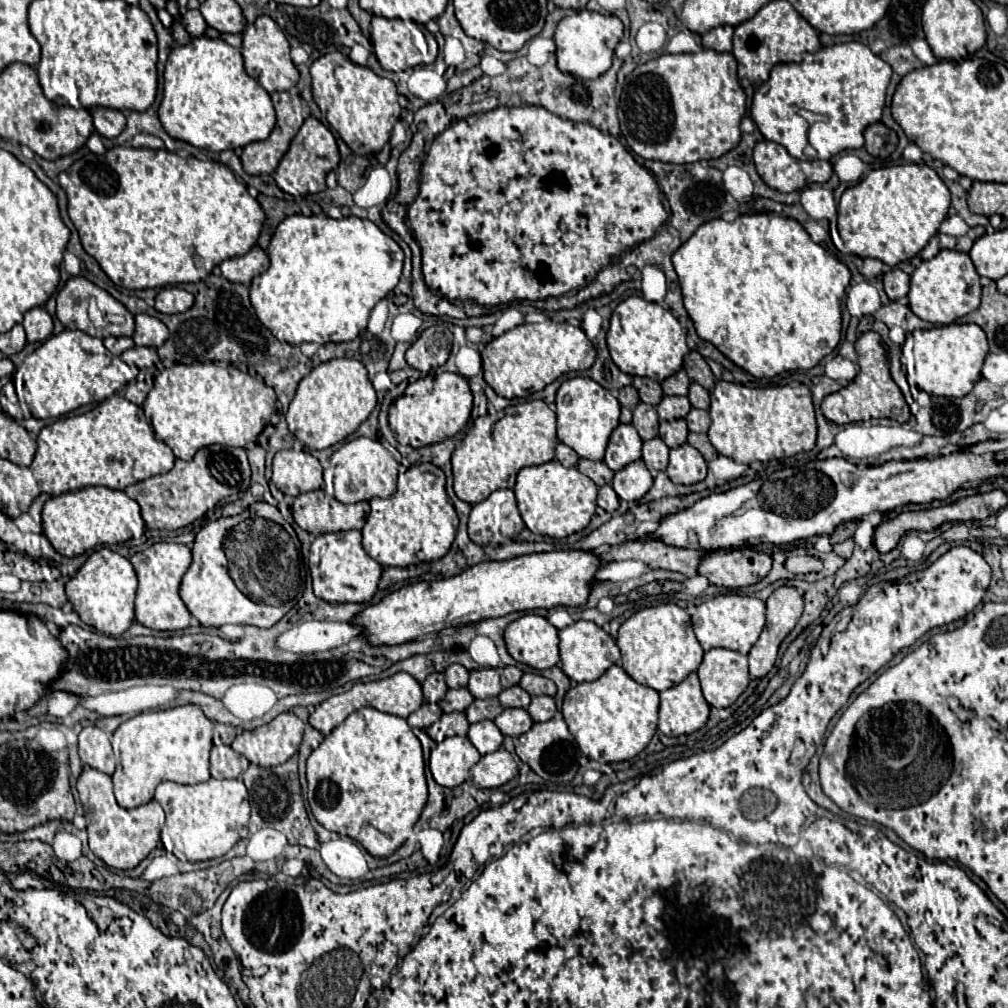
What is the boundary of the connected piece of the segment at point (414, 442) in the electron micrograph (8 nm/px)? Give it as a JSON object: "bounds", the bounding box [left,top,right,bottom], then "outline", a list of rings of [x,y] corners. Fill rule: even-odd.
{"bounds":[390,373,472,447],"outline":[[[460,373],[426,375],[416,383],[408,385],[404,395],[398,397],[390,407],[390,429],[400,445],[426,447],[454,437],[470,419],[472,413],[472,391],[468,381]]]}

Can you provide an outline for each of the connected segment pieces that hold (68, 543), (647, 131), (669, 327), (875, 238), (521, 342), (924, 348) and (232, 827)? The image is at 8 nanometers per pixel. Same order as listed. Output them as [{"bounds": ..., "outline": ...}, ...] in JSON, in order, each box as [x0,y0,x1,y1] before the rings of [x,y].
[{"bounds":[42,487,144,557],"outline":[[[84,487],[46,501],[42,509],[42,533],[60,555],[74,557],[98,545],[114,545],[142,537],[144,519],[140,515],[140,505],[124,491],[112,491],[108,487]]]},{"bounds":[618,49,746,163],"outline":[[[700,49],[698,53],[684,53],[684,55],[660,55],[656,59],[650,59],[648,63],[636,67],[624,83],[624,91],[620,97],[620,107],[618,107],[618,117],[620,117],[620,129],[622,135],[626,137],[626,143],[630,145],[630,149],[640,155],[642,159],[656,159],[662,163],[694,163],[694,161],[702,161],[702,159],[718,159],[724,153],[728,153],[730,149],[734,149],[740,143],[742,131],[740,131],[740,121],[746,113],[746,95],[738,83],[736,77],[736,59],[732,53],[716,53],[712,49]]]},{"bounds":[606,295,690,383],"outline":[[[636,295],[624,299],[614,309],[606,339],[610,357],[620,371],[628,375],[648,377],[658,383],[682,369],[684,355],[690,351],[686,345],[686,333],[678,319],[658,303],[650,303]]]},{"bounds":[830,163,950,267],"outline":[[[906,163],[882,167],[870,171],[858,185],[842,193],[836,221],[830,224],[830,237],[841,253],[874,257],[894,267],[912,259],[926,247],[930,237],[938,233],[948,209],[950,191],[928,165]]]},{"bounds":[482,323,596,397],"outline":[[[522,323],[504,335],[492,339],[482,351],[484,381],[502,397],[528,397],[532,391],[542,391],[560,375],[570,371],[590,369],[596,359],[596,349],[580,327],[568,323]]]},{"bounds":[901,323,988,435],"outline":[[[952,323],[952,325],[944,325],[944,327],[934,327],[928,331],[914,331],[906,335],[906,340],[902,346],[901,365],[907,381],[910,386],[910,392],[914,400],[918,403],[910,405],[912,416],[917,416],[915,431],[922,435],[926,435],[926,431],[932,427],[932,410],[929,408],[921,408],[920,406],[929,406],[929,396],[936,395],[948,398],[962,398],[968,395],[974,387],[974,383],[980,379],[980,371],[982,371],[982,363],[984,357],[988,353],[988,340],[984,331],[980,327],[976,327],[974,323]]]},{"bounds":[154,779,250,862],"outline":[[[208,779],[196,785],[164,781],[156,787],[154,799],[166,815],[160,835],[163,846],[181,861],[200,862],[226,855],[240,841],[240,829],[250,819],[248,789],[240,779]]]}]

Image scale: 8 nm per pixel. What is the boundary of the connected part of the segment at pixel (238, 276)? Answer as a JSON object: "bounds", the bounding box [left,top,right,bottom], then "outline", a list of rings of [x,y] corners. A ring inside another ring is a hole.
{"bounds":[220,245,268,283],"outline":[[[254,245],[246,255],[226,259],[220,263],[222,277],[232,283],[250,283],[256,275],[268,269],[268,255],[258,245]]]}

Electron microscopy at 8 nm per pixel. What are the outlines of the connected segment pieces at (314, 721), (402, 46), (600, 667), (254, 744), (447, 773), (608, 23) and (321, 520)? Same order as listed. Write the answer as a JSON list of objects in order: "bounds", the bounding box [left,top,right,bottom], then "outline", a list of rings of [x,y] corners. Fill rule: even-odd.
[{"bounds":[310,673,424,735],"outline":[[[396,673],[392,677],[380,679],[380,681],[372,681],[372,683],[356,683],[352,689],[334,695],[330,699],[326,699],[324,703],[320,703],[312,715],[310,715],[310,725],[314,729],[318,729],[322,735],[330,735],[334,727],[338,727],[352,711],[360,709],[360,707],[374,707],[378,711],[390,713],[390,715],[398,715],[398,717],[408,717],[410,713],[414,713],[420,705],[422,705],[424,697],[422,697],[422,687],[420,683],[408,675],[408,673]]]},{"bounds":[370,17,438,71],"outline":[[[372,17],[370,23],[370,39],[374,45],[374,53],[378,57],[378,63],[386,71],[406,71],[416,65],[430,65],[434,63],[438,55],[438,45],[434,35],[424,27],[424,25],[414,25],[414,23],[404,23],[402,19],[386,19],[386,17]]]},{"bounds":[560,621,620,683],"outline":[[[576,621],[570,627],[564,627],[560,633],[560,659],[562,671],[576,683],[596,681],[608,667],[620,663],[620,651],[614,639],[592,621]]]},{"bounds":[232,711,304,767],"outline":[[[288,711],[272,719],[268,725],[262,725],[254,731],[242,731],[234,739],[232,749],[254,765],[276,767],[298,751],[302,729],[304,723],[292,711]]]},{"bounds":[430,737,480,787],"outline":[[[448,737],[442,743],[438,743],[438,747],[432,751],[432,755],[430,755],[430,771],[432,771],[438,785],[456,787],[456,785],[468,781],[470,769],[474,767],[474,763],[478,763],[478,759],[480,759],[478,749],[466,737]]]},{"bounds":[554,9,624,79],"outline":[[[582,9],[578,13],[566,15],[560,19],[558,29],[554,33],[556,41],[556,57],[558,57],[558,69],[564,73],[570,73],[578,79],[596,79],[602,73],[606,73],[612,65],[614,49],[618,41],[624,35],[624,25],[616,15],[602,15],[588,9]]]},{"bounds":[292,489,370,535],"outline":[[[322,489],[300,493],[292,503],[294,521],[312,535],[362,529],[368,511],[370,505],[366,501],[356,505],[342,505]]]}]

